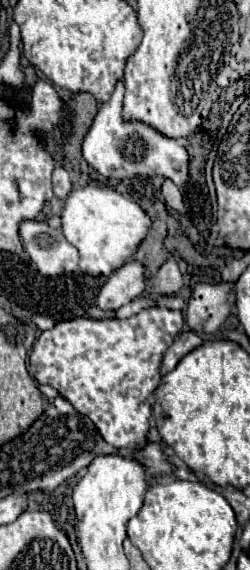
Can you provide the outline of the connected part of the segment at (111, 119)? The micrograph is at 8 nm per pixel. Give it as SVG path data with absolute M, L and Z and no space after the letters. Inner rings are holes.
M120 81L110 97L108 103L100 105L98 115L90 131L84 137L82 153L90 167L94 167L104 177L126 179L134 175L164 175L172 179L180 189L186 189L188 181L188 153L186 149L170 137L164 137L156 129L138 123L138 121L124 121L122 119L122 97L124 97L124 83Z

